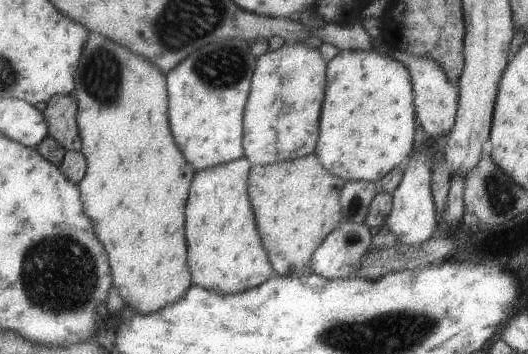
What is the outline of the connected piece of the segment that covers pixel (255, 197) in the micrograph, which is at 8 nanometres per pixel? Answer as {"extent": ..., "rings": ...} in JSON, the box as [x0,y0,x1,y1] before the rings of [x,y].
{"extent":[247,152,344,277],"rings":[[[313,152],[294,160],[251,165],[247,176],[247,195],[274,274],[295,277],[312,273],[312,253],[341,222],[338,195],[344,183],[328,172]]]}

